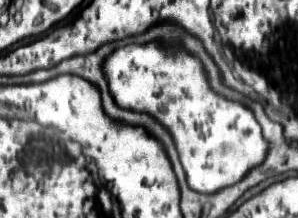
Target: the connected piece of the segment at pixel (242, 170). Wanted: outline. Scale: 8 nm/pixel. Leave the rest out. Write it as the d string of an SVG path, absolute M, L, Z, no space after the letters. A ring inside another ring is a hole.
M158 43L126 45L114 51L104 61L104 73L110 83L110 91L120 107L132 111L148 111L154 117L158 117L164 123L164 127L168 127L168 131L176 141L180 161L188 177L188 185L200 193L216 193L222 187L228 187L230 183L238 183L250 171L250 167L262 163L264 155L268 153L266 149L268 143L264 141L262 129L256 123L252 111L248 111L244 105L236 101L228 101L218 93L214 93L208 87L208 79L202 69L202 63L194 57L188 59L188 55L174 55L178 51L184 49L182 47L162 49Z

